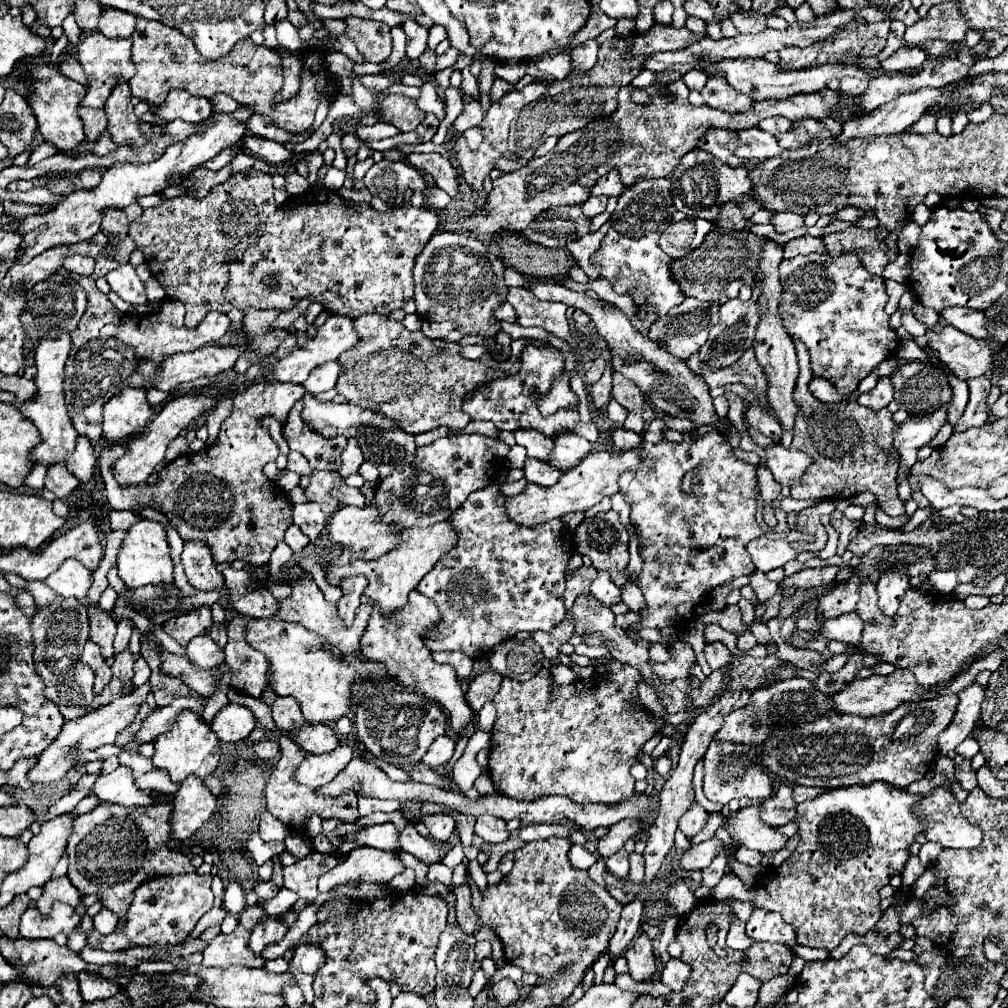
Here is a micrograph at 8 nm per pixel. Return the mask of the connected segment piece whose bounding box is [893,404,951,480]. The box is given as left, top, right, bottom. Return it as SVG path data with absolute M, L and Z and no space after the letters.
M951 404L941 406L939 410L935 410L933 414L925 414L925 416L909 416L907 422L903 422L895 434L893 434L893 444L895 448L901 452L901 466L899 466L899 478L897 480L905 480L911 470L911 466L915 464L917 452L921 446L929 444L931 438L935 438L935 434L939 432L939 428L947 422L947 410Z

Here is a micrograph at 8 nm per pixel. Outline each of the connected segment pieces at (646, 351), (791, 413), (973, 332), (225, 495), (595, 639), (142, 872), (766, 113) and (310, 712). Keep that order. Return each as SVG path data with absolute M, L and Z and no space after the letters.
M525 276L527 278L527 288L539 296L541 300L553 300L553 302L565 302L567 306L573 308L581 308L585 310L595 328L597 334L605 338L605 342L609 344L611 350L611 362L615 372L621 372L625 378L633 380L641 392L649 398L649 404L669 416L677 416L677 418L689 418L693 420L697 426L703 424L713 424L719 432L725 432L729 422L727 420L719 420L719 416L715 414L715 410L711 410L711 396L709 396L709 386L687 368L685 362L677 360L675 356L669 356L669 352L665 352L665 348L661 348L657 342L649 340L645 334L637 332L631 324L631 320L615 306L605 304L603 300L593 300L589 298L585 292L573 292L563 288L557 282L551 280L533 280L533 276Z
M765 244L763 246L763 258L761 258L761 272L765 276L765 280L761 280L763 284L763 292L759 296L759 304L761 304L761 322L757 326L757 336L753 342L755 354L757 354L757 362L763 368L763 374L767 376L767 400L771 404L771 408L775 410L777 420L781 422L781 426L789 432L793 432L793 422L795 422L795 414L797 414L797 404L793 402L793 386L797 380L797 356L795 356L795 348L793 342L789 338L789 334L785 332L785 328L781 328L781 314L779 314L779 302L783 296L783 286L779 280L779 264L783 260L783 252L777 244Z
M947 308L941 314L945 320L951 322L951 326L955 326L961 332L969 332L969 336L973 338L989 338L989 320L983 312L979 310L971 310L971 308Z
M281 382L251 384L243 394L233 396L233 410L231 410L231 416L225 418L225 422L219 430L217 444L203 448L201 452L187 452L187 454L179 456L177 460L169 462L157 474L157 482L153 482L153 484L145 482L145 484L135 484L135 486L117 486L115 474L113 474L113 464L117 458L121 458L125 454L125 448L121 444L113 444L109 448L109 442L103 442L105 446L99 448L99 460L101 460L99 470L101 470L103 482L105 482L105 494L107 494L111 508L113 510L131 510L131 508L139 510L143 506L159 504L161 512L167 516L167 520L179 532L179 536L183 540L201 540L201 542L209 544L211 556L215 556L213 560L217 564L233 562L237 558L243 558L251 564L265 564L269 560L273 548L283 540L285 530L291 526L293 518L291 518L291 504L289 504L287 494L263 474L263 466L277 458L279 448L273 442L273 438L269 436L269 432L257 424L257 418L263 414L273 414L275 418L285 422L291 406L299 398L303 398L303 394L305 394L305 388L301 384L281 384Z
M579 596L573 604L573 616L575 616L575 632L579 634L585 634L585 644L591 644L591 646L605 646L609 648L611 656L623 664L629 664L633 668L639 670L641 678L645 680L655 680L655 674L649 666L649 660L647 660L647 642L631 642L625 634L625 630L617 628L613 622L615 622L615 614L611 608L607 608L605 604L601 604L595 596Z
M101 804L95 810L81 814L75 820L73 834L67 844L69 874L67 878L75 884L81 894L95 894L103 908L119 916L117 928L125 926L125 912L133 902L133 892L139 884L153 876L173 876L185 872L197 872L191 858L169 848L173 840L171 832L171 804L157 806L119 806Z
M627 84L617 94L617 110L611 116L603 116L587 124L585 128L571 132L569 136L561 136L557 146L543 158L531 160L525 168L503 174L493 180L493 190L489 192L489 200L485 208L463 222L443 224L445 232L479 232L479 234L495 234L503 230L519 232L525 230L531 220L553 206L561 204L583 204L593 184L609 174L611 170L619 172L619 178L625 186L633 184L641 176L663 178L673 174L681 158L697 148L697 140L705 136L709 128L725 128L725 130L745 130L757 126L763 118L785 116L791 122L803 118L827 118L839 106L841 94L829 88L823 88L813 94L795 94L785 100L761 100L755 102L749 114L727 114L709 106L693 106L689 102L681 102L671 94L657 94L649 104L635 104L631 100L635 86Z
M249 620L247 642L253 648L265 652L267 660L271 662L269 672L273 690L279 696L293 696L301 706L305 722L309 724L337 722L353 708L351 698L355 684L373 682L377 686L383 686L389 678L385 664L361 662L355 656L333 656L333 652L329 652L325 644L321 644L321 636L283 620Z

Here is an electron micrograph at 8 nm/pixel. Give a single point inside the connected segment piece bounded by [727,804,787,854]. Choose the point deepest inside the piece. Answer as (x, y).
(746, 827)

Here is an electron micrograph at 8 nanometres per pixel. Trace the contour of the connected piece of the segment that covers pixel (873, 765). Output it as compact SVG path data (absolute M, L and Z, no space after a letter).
M945 694L933 700L901 704L893 712L873 718L831 714L811 724L775 728L773 736L763 744L763 764L771 772L787 778L789 784L847 788L883 780L895 788L905 788L921 780L935 760L937 736L953 720L957 700L957 694Z

